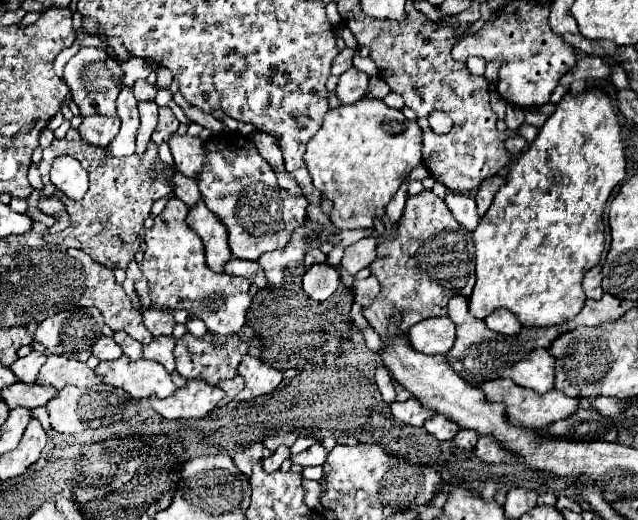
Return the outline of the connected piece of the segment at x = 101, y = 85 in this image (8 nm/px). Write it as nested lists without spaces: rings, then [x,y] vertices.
[[[97,47],[79,49],[69,59],[69,63],[65,65],[63,79],[71,87],[71,95],[73,95],[73,101],[77,103],[79,111],[81,111],[81,117],[95,115],[95,113],[101,113],[101,115],[107,115],[107,117],[115,115],[115,99],[121,91],[123,67],[117,59],[109,57],[107,51],[97,49]]]

